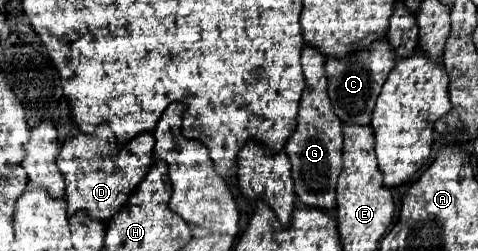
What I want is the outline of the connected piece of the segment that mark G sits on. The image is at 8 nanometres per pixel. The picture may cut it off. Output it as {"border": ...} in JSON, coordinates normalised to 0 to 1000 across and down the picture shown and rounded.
{"border":[[[640,183],[632,199],[632,279],[640,303],[640,351],[628,398],[623,502],[594,598],[611,653],[611,709],[623,805],[644,829],[674,829],[690,845],[703,821],[703,717],[715,677],[715,486],[695,446],[674,215]]]}

